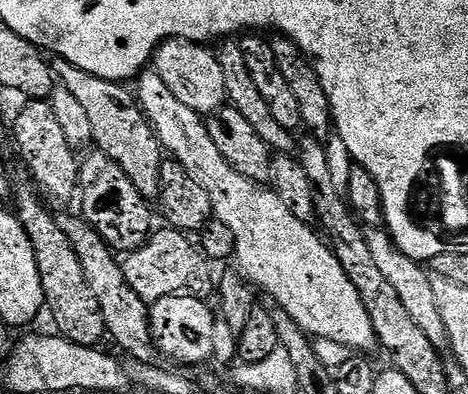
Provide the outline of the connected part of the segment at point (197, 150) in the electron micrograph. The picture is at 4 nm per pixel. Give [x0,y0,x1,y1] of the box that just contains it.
[133,71,379,355]

